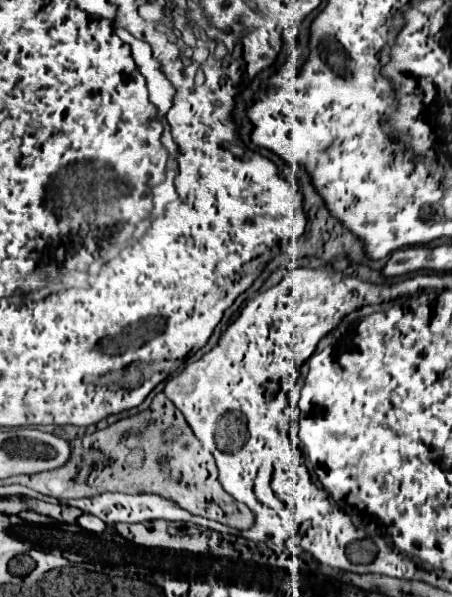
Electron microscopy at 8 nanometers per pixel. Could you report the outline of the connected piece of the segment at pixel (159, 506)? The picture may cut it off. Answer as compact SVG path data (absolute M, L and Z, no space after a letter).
M102 493L96 497L84 497L84 499L68 499L66 505L80 507L84 513L92 513L100 517L106 525L114 523L142 523L152 519L166 519L166 521L192 521L198 523L198 517L186 513L178 505L172 505L172 501L156 495L124 495L124 493Z

